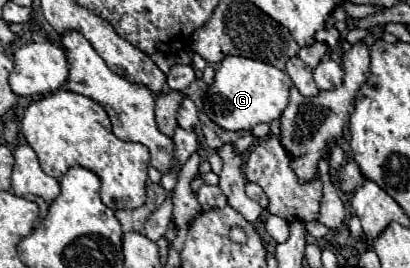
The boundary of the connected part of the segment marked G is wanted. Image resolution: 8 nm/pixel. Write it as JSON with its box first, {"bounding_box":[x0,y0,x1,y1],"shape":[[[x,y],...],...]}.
{"bounding_box":[204,57,292,131],"shape":[[[226,57],[216,67],[214,85],[208,87],[204,97],[206,115],[228,131],[250,131],[258,123],[270,123],[282,115],[288,105],[292,81],[274,65],[248,59],[248,57]]]}

